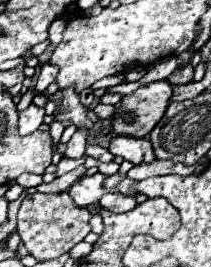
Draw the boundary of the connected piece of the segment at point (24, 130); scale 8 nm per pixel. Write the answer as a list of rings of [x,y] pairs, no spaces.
[[[30,104],[24,112],[20,112],[20,120],[18,120],[18,128],[20,134],[32,134],[34,130],[38,130],[44,124],[44,108]]]

